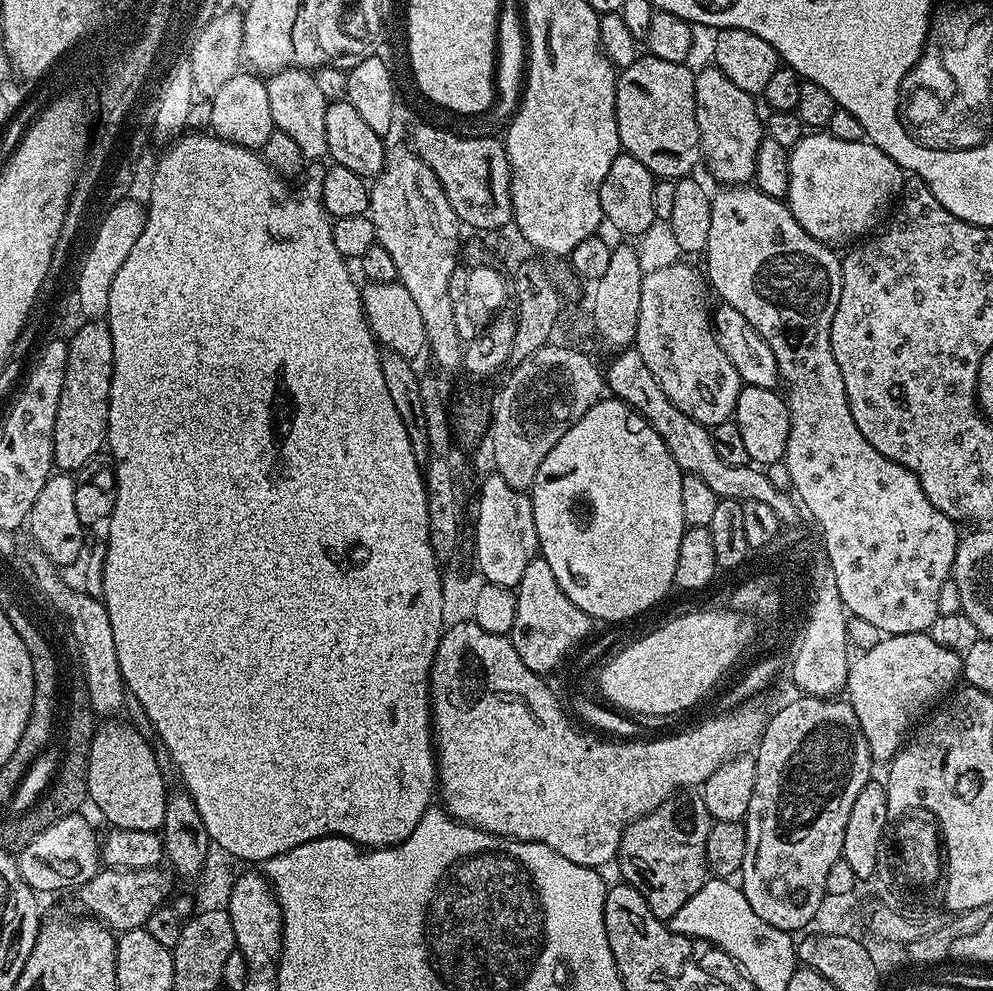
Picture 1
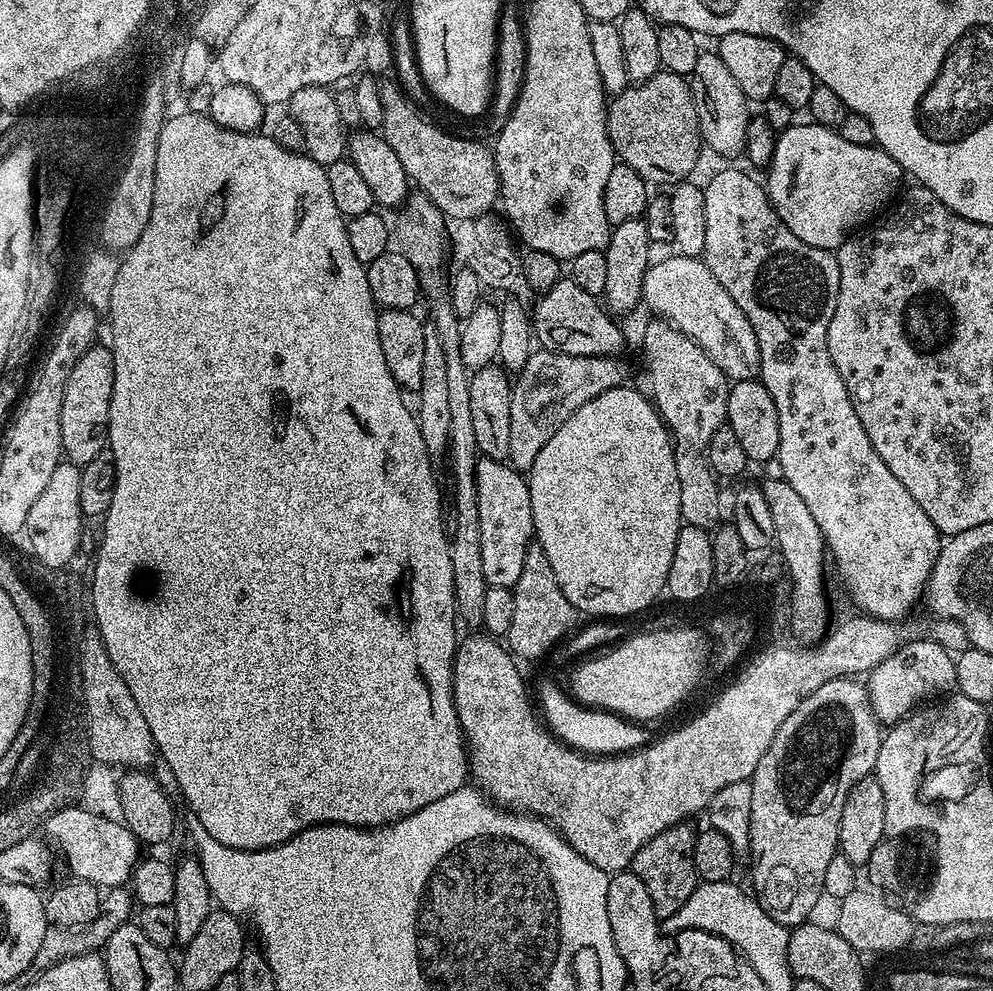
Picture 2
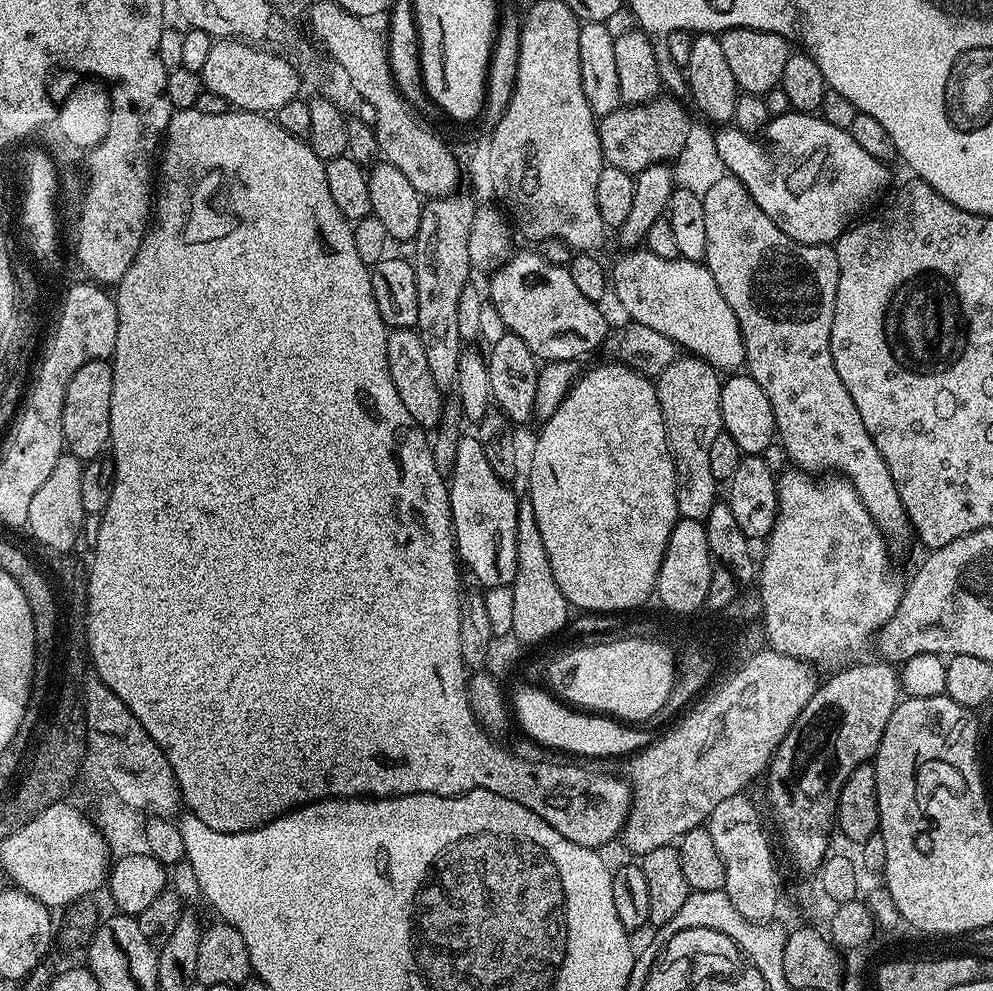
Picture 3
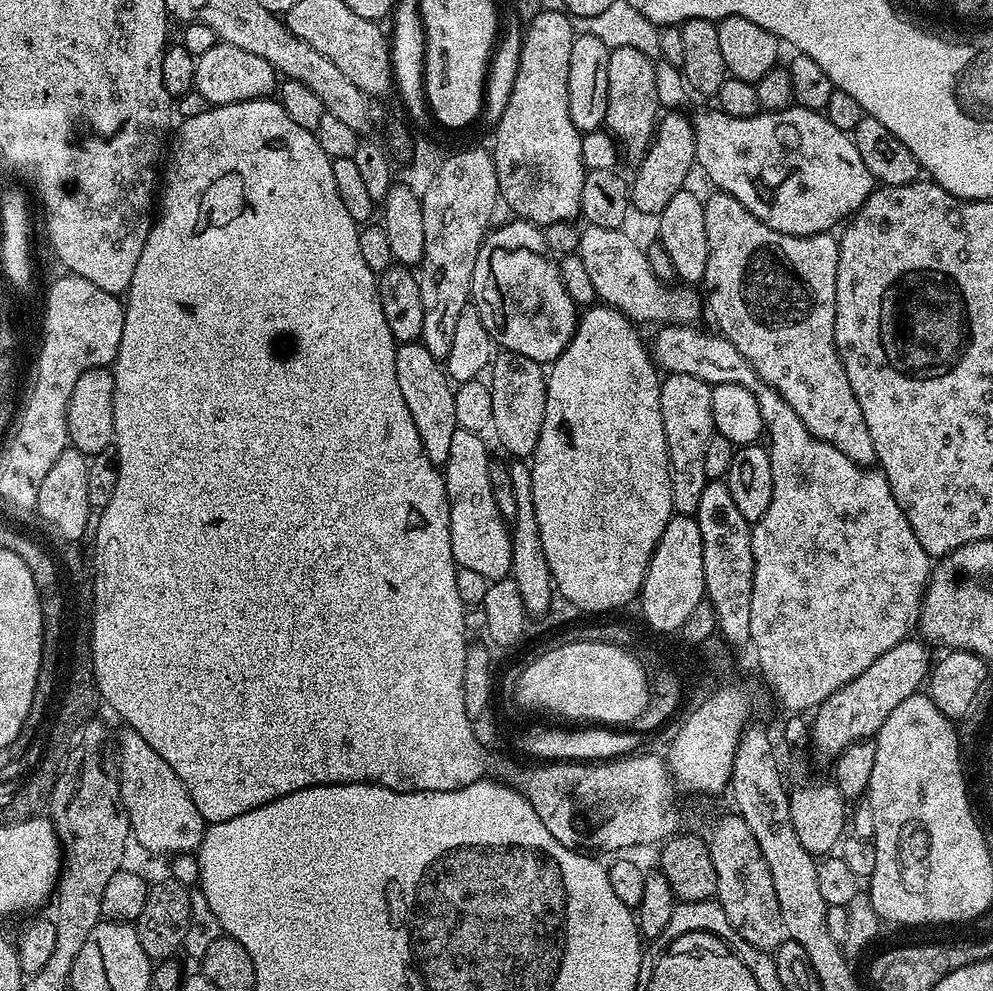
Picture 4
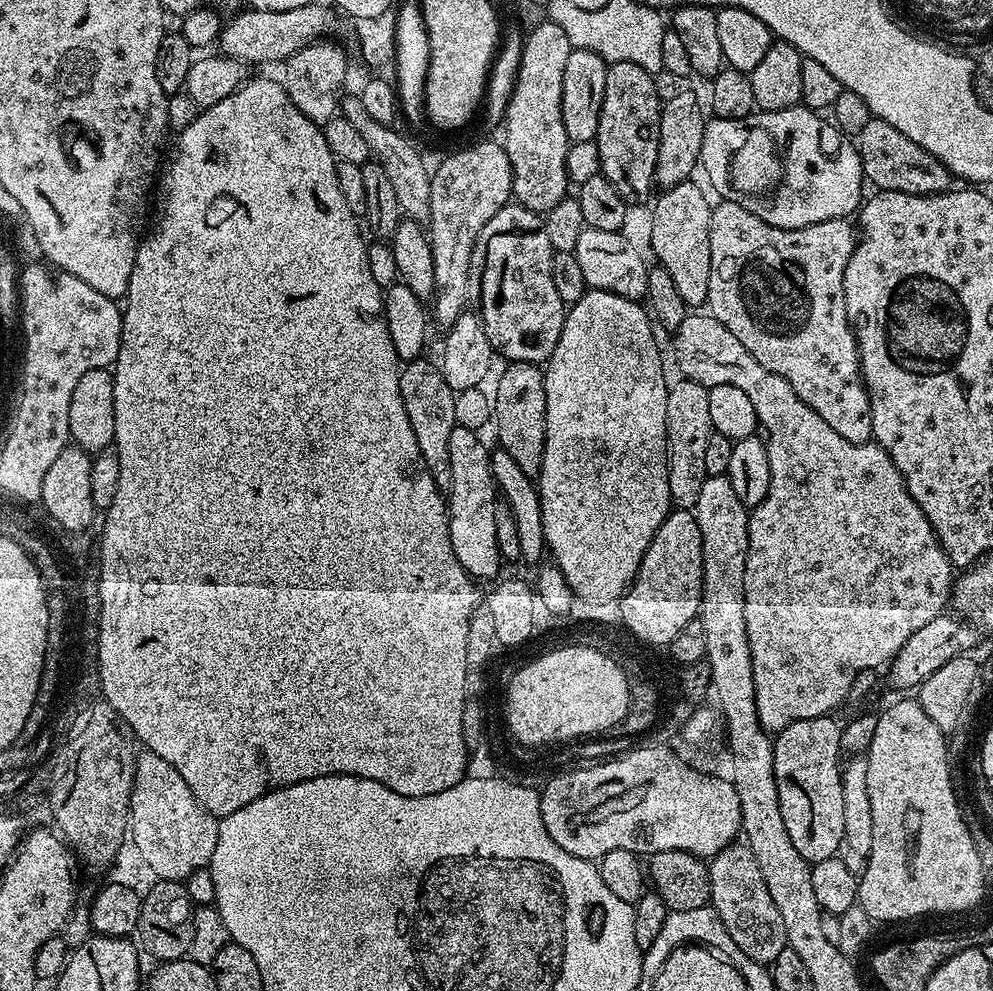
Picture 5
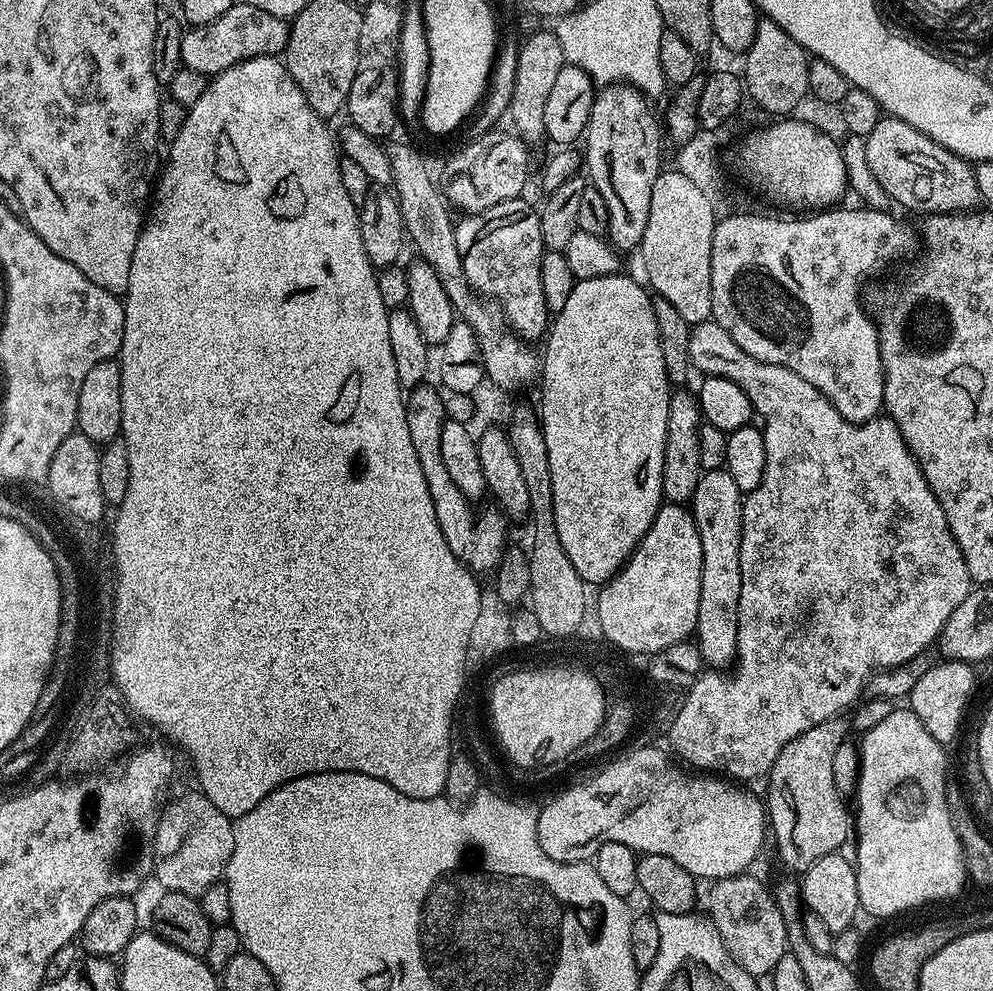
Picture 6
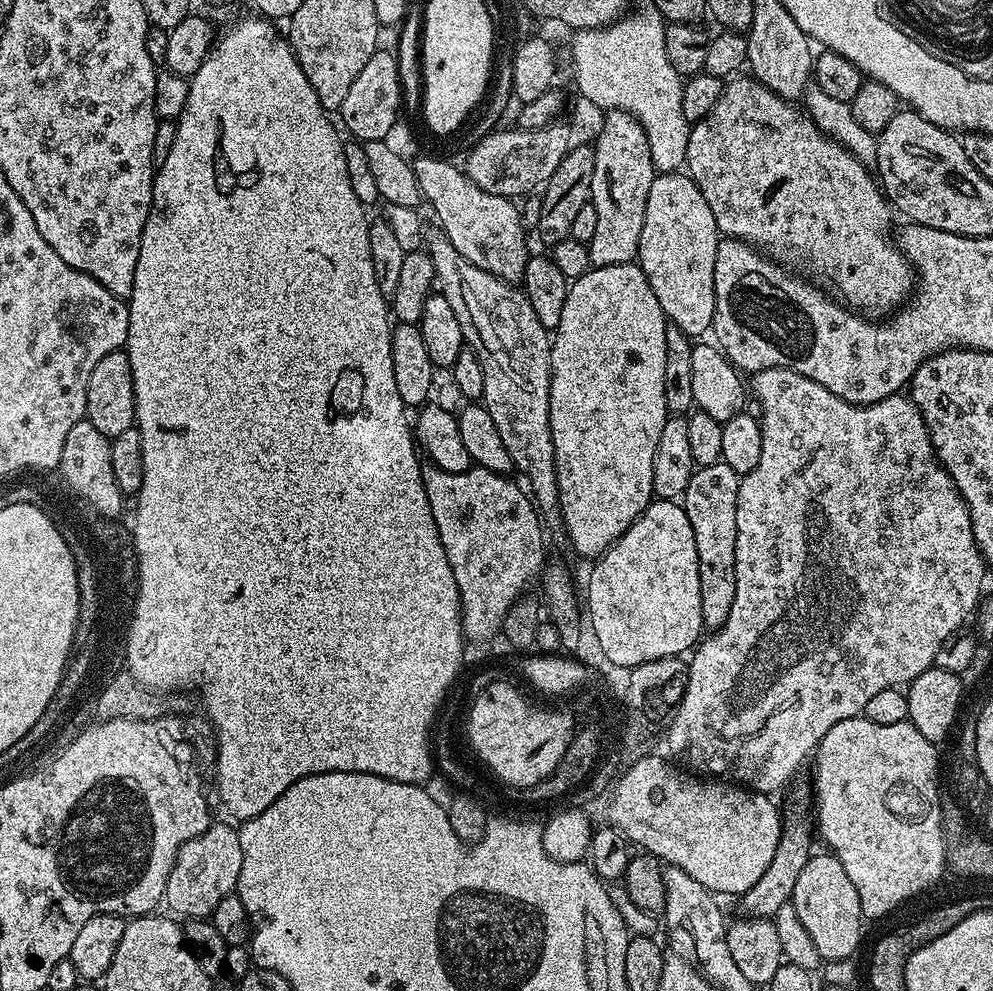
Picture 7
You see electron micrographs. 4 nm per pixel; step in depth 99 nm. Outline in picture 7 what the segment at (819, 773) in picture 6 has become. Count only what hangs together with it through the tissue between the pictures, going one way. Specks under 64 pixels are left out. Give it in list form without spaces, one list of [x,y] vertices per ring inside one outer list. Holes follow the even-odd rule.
[[[800,784],[792,792],[792,805],[788,812],[783,813],[780,826],[780,837],[778,838],[778,850],[774,850],[774,859],[770,861],[770,866],[766,866],[766,874],[758,878],[750,890],[739,897],[738,904],[744,907],[743,915],[748,918],[775,918],[778,910],[782,910],[785,901],[791,897],[794,890],[794,882],[798,882],[798,874],[802,874],[802,866],[814,854],[812,848],[812,836],[814,840],[814,820],[810,815],[810,788]],[[760,896],[765,896],[768,900],[760,900]]]

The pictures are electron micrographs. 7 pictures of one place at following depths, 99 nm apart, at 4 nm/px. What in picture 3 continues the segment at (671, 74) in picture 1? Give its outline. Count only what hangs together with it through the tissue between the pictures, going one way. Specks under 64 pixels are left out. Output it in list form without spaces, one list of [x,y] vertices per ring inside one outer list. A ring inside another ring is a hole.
[[[659,96],[649,104],[627,105],[616,108],[599,121],[599,144],[605,163],[612,168],[633,174],[652,165],[669,163],[684,148],[690,119],[681,101],[672,96]]]

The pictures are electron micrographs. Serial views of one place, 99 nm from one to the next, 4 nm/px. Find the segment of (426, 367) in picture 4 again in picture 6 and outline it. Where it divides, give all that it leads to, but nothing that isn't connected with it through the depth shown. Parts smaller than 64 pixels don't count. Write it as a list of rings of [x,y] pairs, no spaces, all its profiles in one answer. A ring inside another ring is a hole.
[[[429,386],[411,389],[406,396],[406,422],[410,426],[410,439],[414,442],[414,454],[418,454],[418,466],[422,466],[422,478],[426,478],[426,486],[430,490],[430,498],[434,498],[434,514],[438,518],[438,526],[442,526],[442,538],[446,538],[446,546],[450,546],[453,554],[474,574],[491,573],[497,569],[500,559],[509,543],[508,526],[510,520],[504,512],[495,507],[488,508],[476,520],[473,501],[468,500],[454,486],[454,478],[446,471],[446,462],[442,462],[442,426],[446,415],[444,412],[444,396],[436,393]]]

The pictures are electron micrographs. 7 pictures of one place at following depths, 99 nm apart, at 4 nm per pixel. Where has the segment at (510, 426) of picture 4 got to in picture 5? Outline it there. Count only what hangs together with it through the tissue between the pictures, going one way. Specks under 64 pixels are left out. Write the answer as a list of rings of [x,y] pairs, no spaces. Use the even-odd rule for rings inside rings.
[[[509,363],[492,402],[492,418],[496,424],[501,451],[510,454],[528,476],[539,475],[545,448],[545,382],[543,369],[530,363]]]

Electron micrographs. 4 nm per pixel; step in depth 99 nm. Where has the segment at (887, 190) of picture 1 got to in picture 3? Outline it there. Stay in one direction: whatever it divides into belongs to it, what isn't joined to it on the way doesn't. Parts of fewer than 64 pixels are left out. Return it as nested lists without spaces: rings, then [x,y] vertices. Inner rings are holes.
[[[789,110],[784,116],[771,117],[764,131],[754,136],[739,132],[735,126],[724,126],[715,133],[715,140],[723,167],[746,186],[762,214],[766,214],[782,234],[799,244],[831,245],[865,215],[863,212],[871,204],[878,203],[888,188],[889,165],[866,154],[866,150],[854,142],[851,131],[830,126],[830,122],[816,114]]]

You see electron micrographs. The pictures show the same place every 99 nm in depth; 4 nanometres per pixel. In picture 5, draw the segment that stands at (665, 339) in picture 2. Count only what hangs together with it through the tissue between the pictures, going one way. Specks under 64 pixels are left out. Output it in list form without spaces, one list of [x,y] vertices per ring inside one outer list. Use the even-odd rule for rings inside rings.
[[[677,379],[666,398],[666,434],[668,435],[668,481],[670,498],[680,510],[695,509],[702,482],[706,482],[706,446],[713,432],[710,422],[708,389],[693,380]]]

